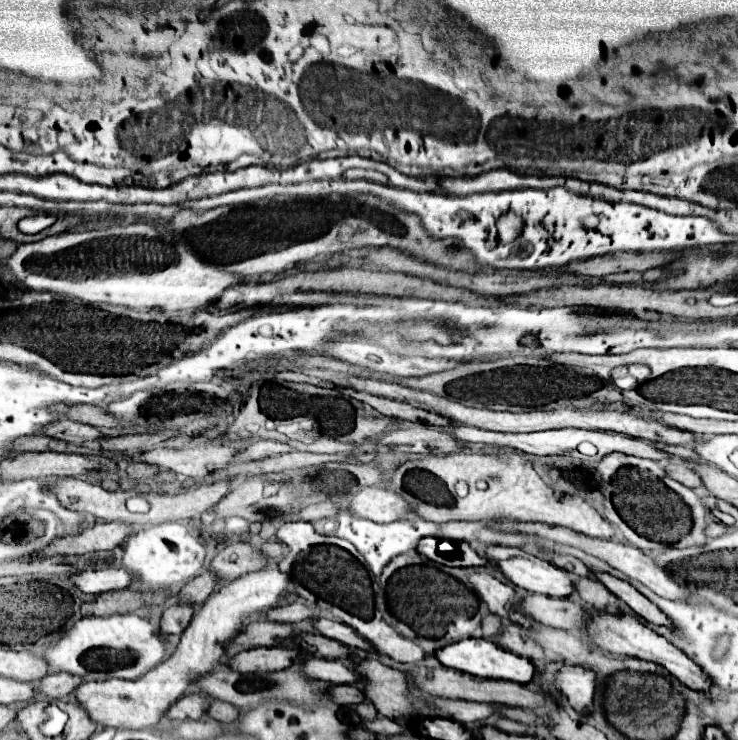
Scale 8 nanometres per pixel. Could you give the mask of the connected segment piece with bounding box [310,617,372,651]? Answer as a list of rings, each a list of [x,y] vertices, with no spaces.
[[[326,617],[312,619],[310,623],[312,623],[314,631],[320,633],[320,635],[324,635],[324,637],[330,637],[330,639],[334,639],[334,641],[340,641],[340,643],[344,643],[344,645],[348,645],[348,647],[358,647],[358,649],[368,649],[368,651],[372,651],[372,647],[370,647],[356,631],[352,631],[352,629],[350,629],[348,625],[344,625],[344,623],[338,623],[338,621],[332,621],[332,619],[326,619]]]

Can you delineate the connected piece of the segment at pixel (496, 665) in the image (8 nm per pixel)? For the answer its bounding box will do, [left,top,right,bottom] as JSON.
[434,639,534,683]

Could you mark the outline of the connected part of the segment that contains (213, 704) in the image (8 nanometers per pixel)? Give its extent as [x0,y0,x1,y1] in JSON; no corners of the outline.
[208,701,238,723]

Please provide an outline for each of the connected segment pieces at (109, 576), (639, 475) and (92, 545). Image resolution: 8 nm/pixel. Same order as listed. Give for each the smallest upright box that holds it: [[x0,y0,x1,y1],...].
[[70,567,132,595],[596,453,692,543],[34,523,134,557]]

